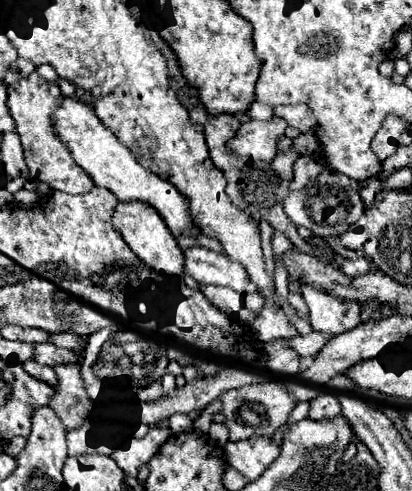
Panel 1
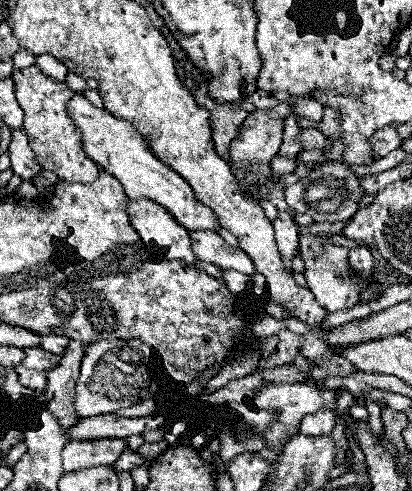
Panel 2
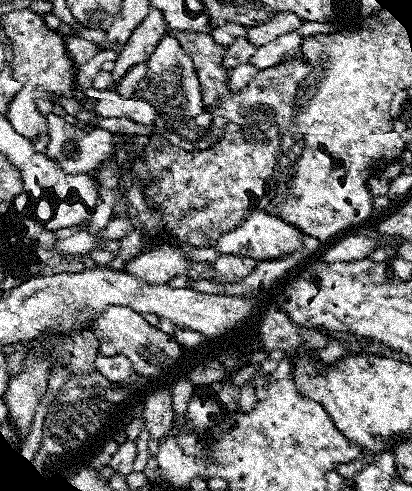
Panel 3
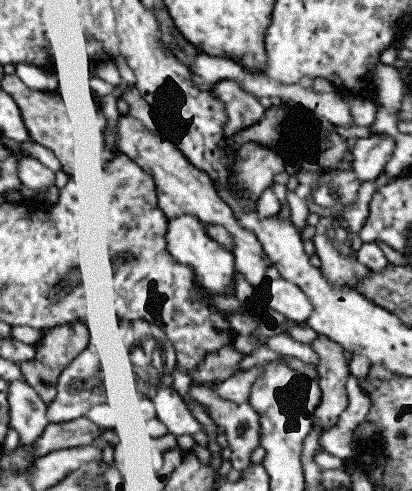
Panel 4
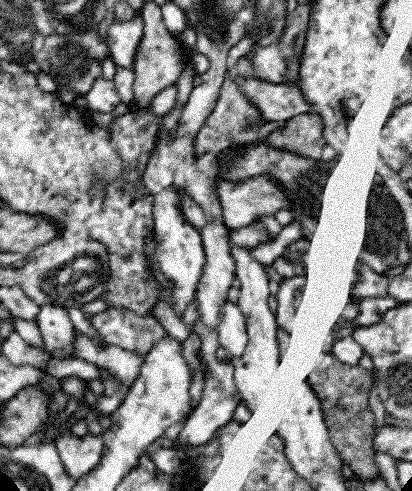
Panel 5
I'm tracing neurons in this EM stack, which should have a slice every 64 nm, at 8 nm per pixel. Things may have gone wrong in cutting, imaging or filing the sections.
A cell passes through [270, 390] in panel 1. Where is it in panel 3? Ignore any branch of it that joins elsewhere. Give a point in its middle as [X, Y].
[75, 151]

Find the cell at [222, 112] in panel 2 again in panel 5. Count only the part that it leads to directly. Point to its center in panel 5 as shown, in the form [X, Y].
[299, 133]

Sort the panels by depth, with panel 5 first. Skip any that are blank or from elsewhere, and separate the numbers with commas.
5, 4, 3, 2, 1

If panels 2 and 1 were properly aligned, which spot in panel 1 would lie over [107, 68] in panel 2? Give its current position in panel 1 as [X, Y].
[104, 76]

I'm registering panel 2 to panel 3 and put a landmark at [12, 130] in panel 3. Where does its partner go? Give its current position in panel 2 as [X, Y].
[264, 485]

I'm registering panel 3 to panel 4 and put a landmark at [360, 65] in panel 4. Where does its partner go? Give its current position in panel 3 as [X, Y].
[237, 455]

